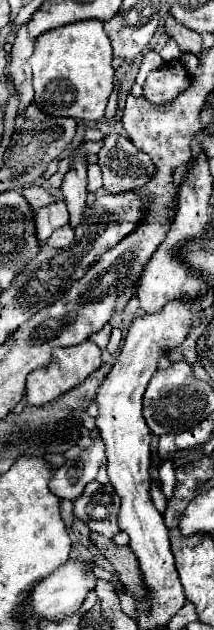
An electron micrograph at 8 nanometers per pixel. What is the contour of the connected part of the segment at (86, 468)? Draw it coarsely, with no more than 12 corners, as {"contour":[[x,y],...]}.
{"contour":[[104,441],[56,471],[50,491],[76,499],[106,465]]}

